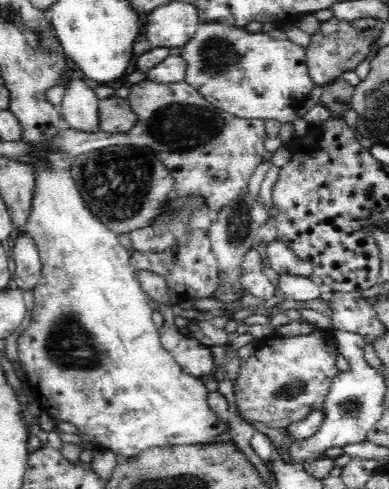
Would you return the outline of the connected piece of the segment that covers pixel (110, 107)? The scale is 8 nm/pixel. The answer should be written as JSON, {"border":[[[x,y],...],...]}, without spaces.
{"border":[[[119,94],[100,100],[98,108],[99,129],[107,133],[125,133],[138,119],[136,109]]]}

